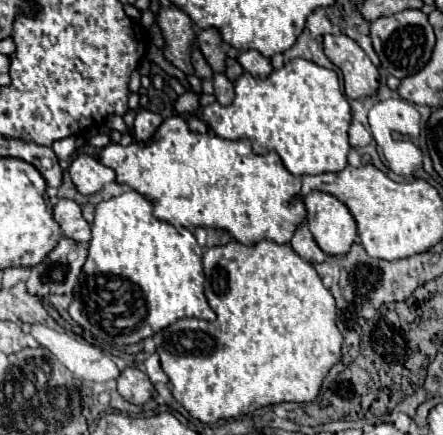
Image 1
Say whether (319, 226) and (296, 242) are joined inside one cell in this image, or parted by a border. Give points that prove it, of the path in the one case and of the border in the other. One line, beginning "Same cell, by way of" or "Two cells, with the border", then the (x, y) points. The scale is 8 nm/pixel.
Two cells, with the border (305, 223), (307, 223), (316, 244), (327, 254), (328, 258)

